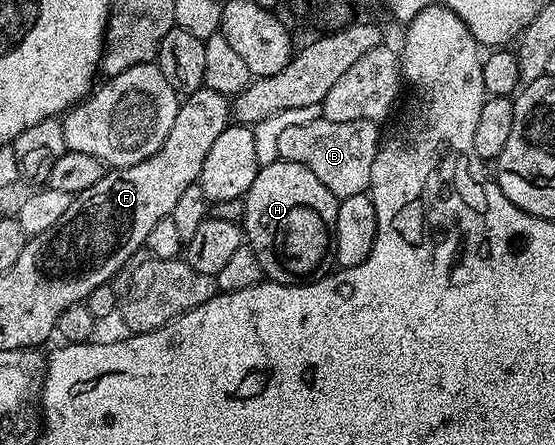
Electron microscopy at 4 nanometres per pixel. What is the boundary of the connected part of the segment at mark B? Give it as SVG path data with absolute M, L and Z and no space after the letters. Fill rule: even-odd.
M317 117L305 124L293 124L277 136L277 152L284 162L301 164L333 192L340 200L349 196L368 193L373 172L373 160L379 151L380 127L369 120L349 120L334 122L325 117Z

